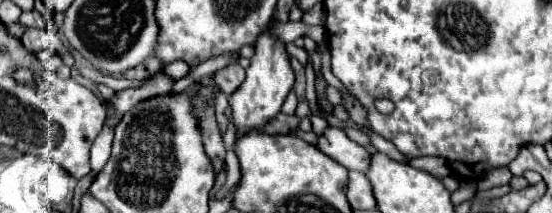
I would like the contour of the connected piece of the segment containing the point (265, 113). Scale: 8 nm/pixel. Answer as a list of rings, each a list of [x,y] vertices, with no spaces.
[[[265,31],[263,37],[259,37],[259,41],[255,43],[255,55],[251,57],[251,65],[247,69],[247,79],[229,97],[229,107],[231,107],[231,115],[233,115],[237,133],[247,135],[247,133],[263,129],[281,111],[281,105],[283,105],[289,89],[293,87],[293,81],[295,81],[295,77],[293,77],[293,69],[289,65],[289,55],[285,51],[285,45],[279,39],[271,37],[269,31]]]

